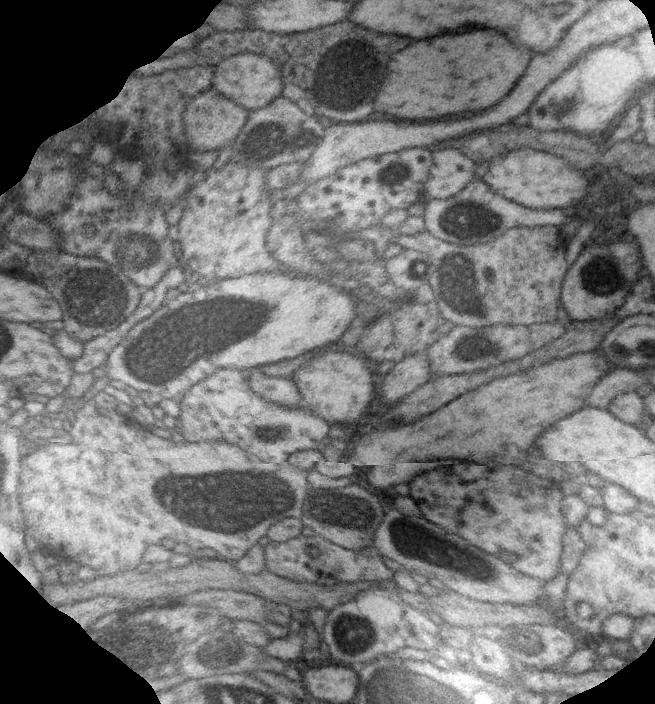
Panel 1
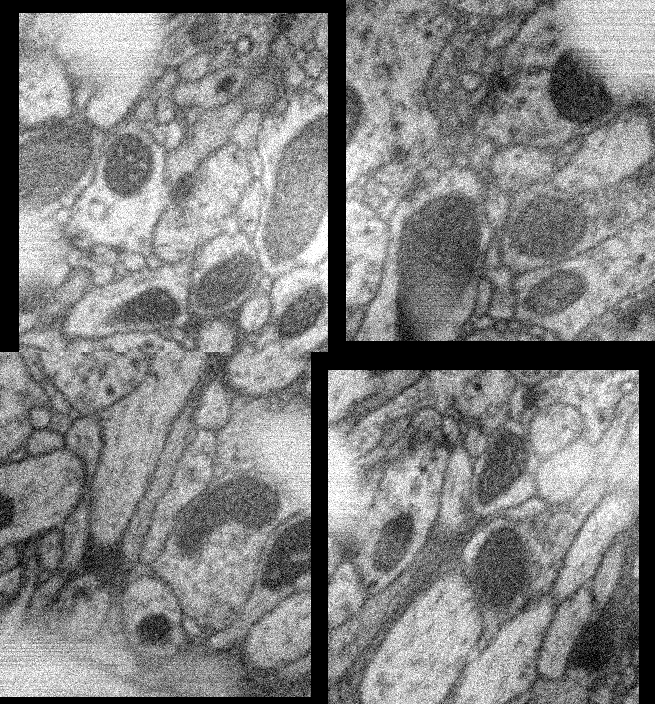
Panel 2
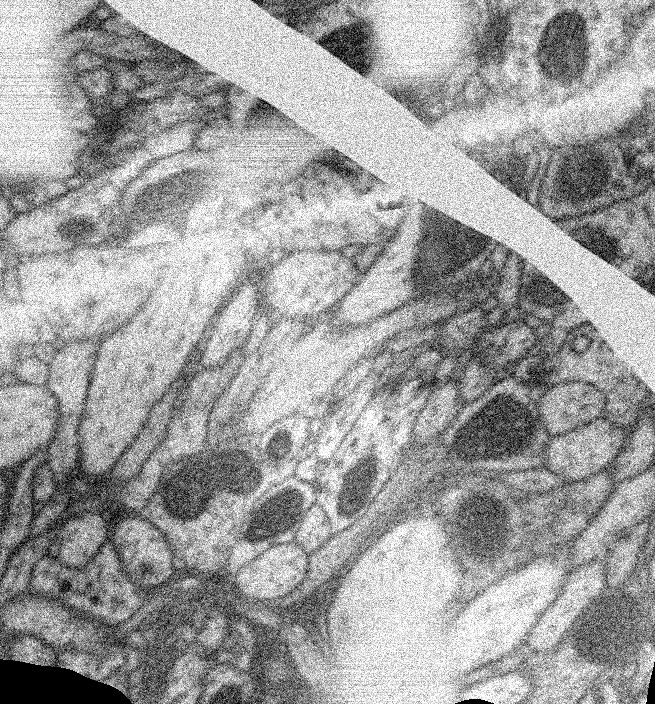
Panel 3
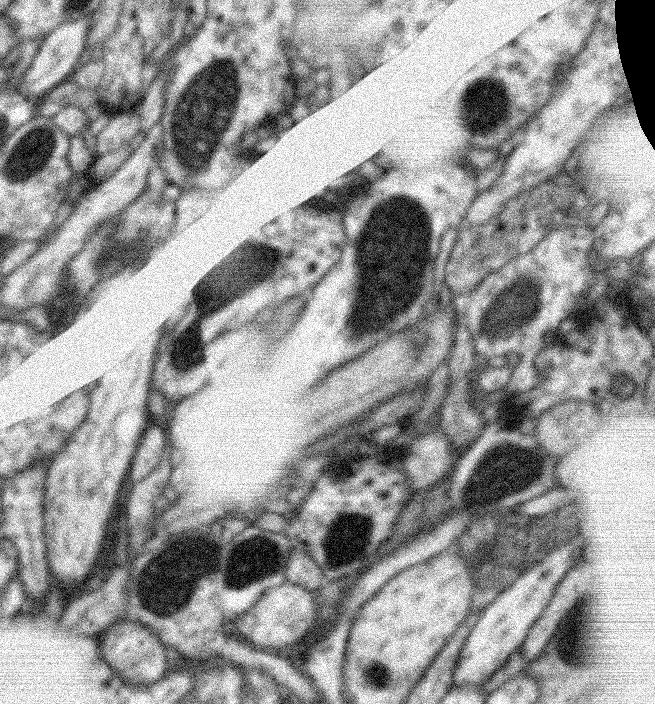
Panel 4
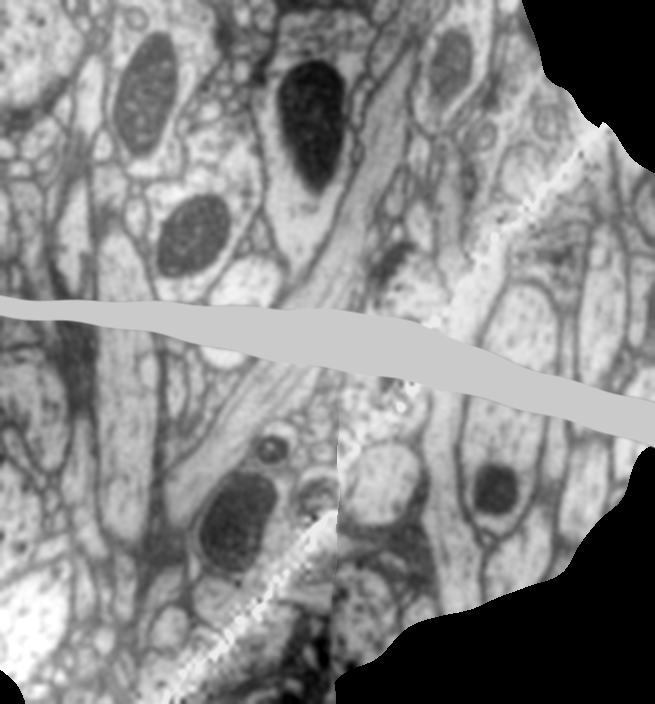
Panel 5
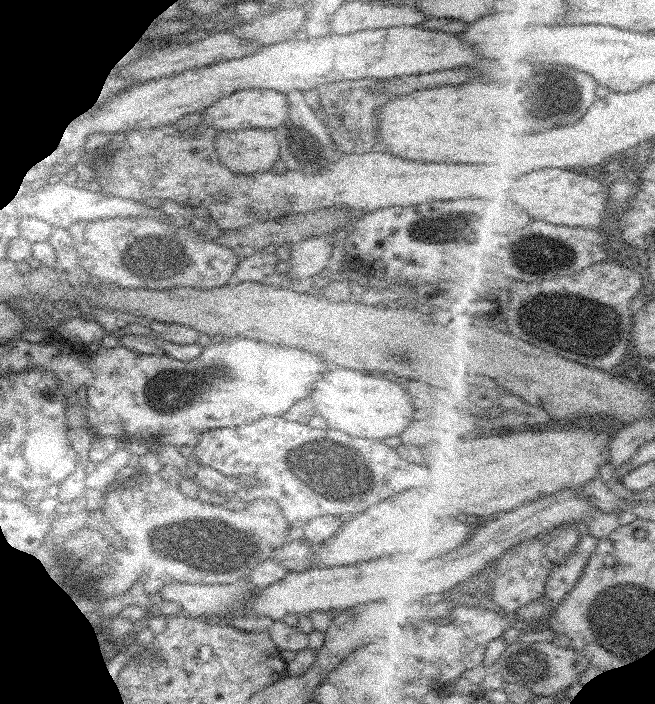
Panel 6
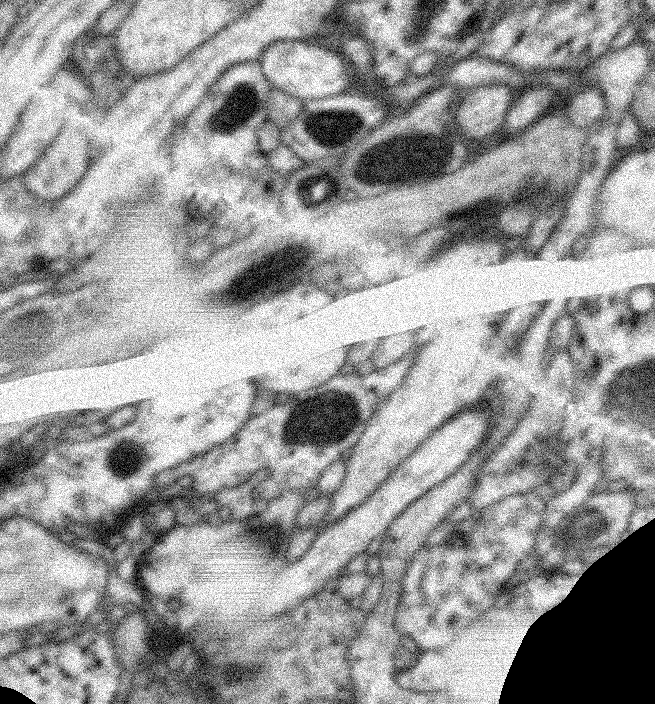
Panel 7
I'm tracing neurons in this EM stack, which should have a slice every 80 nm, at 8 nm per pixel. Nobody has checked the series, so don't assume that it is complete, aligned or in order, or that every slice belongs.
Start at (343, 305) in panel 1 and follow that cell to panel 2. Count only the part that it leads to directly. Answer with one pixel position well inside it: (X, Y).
(411, 324)

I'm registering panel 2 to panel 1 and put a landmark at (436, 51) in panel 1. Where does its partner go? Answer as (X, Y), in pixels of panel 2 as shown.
(444, 672)

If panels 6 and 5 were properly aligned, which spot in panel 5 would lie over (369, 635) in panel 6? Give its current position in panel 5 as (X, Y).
(16, 219)

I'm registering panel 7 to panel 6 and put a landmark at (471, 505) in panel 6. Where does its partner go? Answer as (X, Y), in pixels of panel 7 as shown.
(459, 395)

